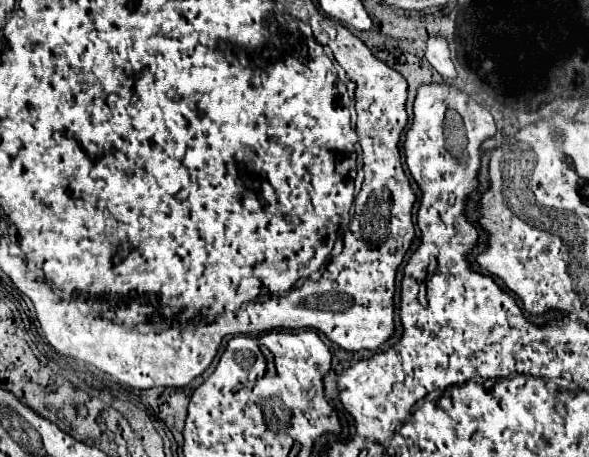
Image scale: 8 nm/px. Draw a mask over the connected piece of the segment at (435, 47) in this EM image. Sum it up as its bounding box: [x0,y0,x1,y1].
[425,37,457,79]

